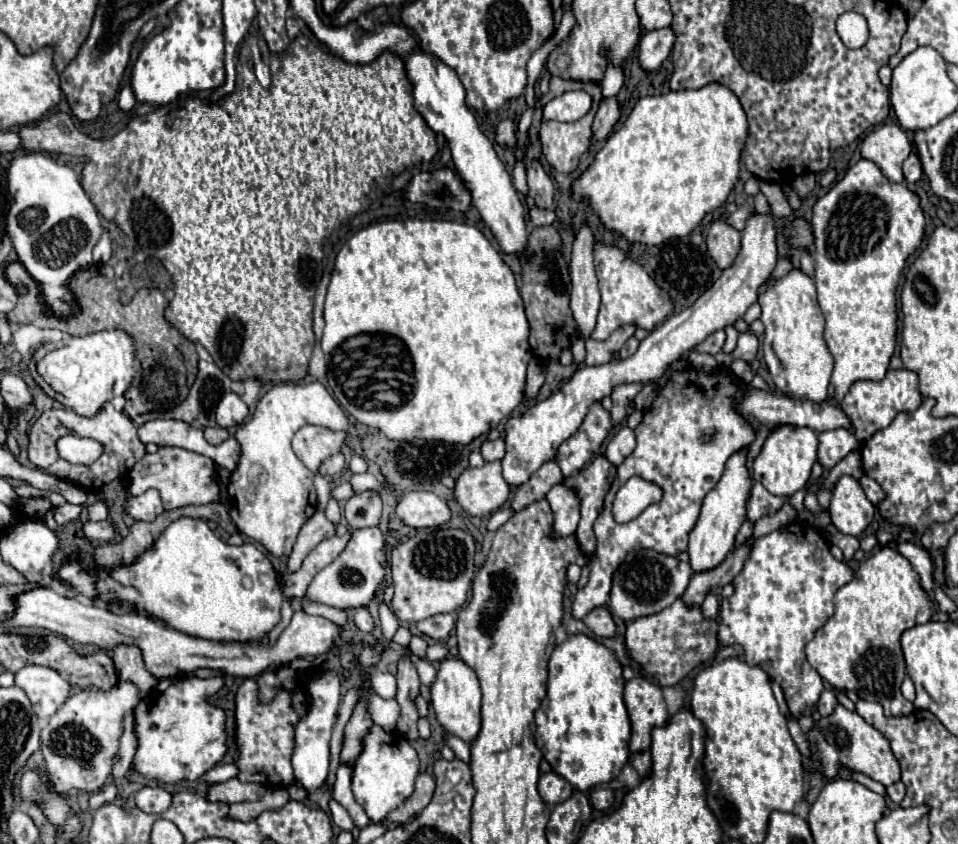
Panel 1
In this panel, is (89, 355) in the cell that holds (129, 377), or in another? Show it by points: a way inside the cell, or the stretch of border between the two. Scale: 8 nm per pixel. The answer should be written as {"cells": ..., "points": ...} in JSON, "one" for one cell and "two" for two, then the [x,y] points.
{"cells":"one","points":[[109,367]]}

